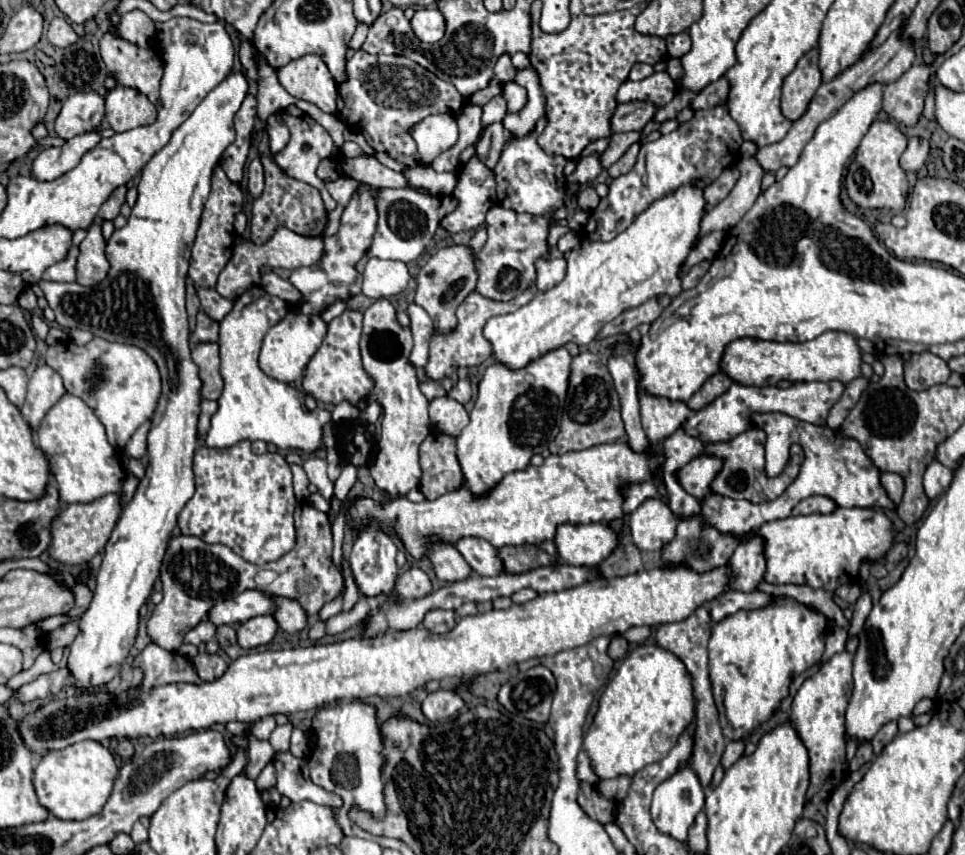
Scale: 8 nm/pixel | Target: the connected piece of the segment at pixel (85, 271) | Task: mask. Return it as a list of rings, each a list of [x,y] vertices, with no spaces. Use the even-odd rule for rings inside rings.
[[[99,223],[91,225],[79,249],[81,253],[77,257],[77,283],[95,285],[103,281],[109,273],[109,261],[105,257],[105,239],[101,235]]]

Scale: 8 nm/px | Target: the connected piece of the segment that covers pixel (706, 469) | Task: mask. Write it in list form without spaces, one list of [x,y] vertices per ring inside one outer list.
[[[699,455],[677,471],[677,479],[689,495],[701,501],[709,491],[709,483],[713,481],[719,469],[721,469],[721,461],[717,461],[717,457]]]

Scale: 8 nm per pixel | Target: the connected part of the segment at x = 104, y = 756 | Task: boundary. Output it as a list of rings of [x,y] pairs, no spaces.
[[[81,741],[77,745],[69,745],[57,753],[47,753],[33,773],[33,785],[39,803],[59,819],[85,819],[97,815],[117,777],[117,763],[109,749],[105,749],[97,741]]]

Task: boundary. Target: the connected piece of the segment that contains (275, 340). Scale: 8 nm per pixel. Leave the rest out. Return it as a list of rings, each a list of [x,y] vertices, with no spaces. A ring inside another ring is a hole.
[[[289,311],[281,323],[277,323],[267,331],[259,355],[259,367],[277,381],[293,383],[297,377],[303,375],[309,359],[321,347],[325,335],[327,335],[327,323],[321,319],[321,315],[305,315],[299,311]]]

